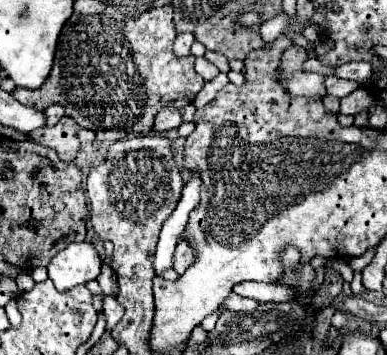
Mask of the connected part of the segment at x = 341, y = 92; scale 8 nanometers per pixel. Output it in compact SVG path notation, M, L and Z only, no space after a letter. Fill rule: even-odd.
M328 76L324 84L326 84L326 88L328 88L328 94L332 94L332 96L336 96L336 98L344 98L344 96L348 96L348 94L352 94L354 90L360 88L358 82L354 82L354 80L342 80L342 78L338 78L338 76Z

